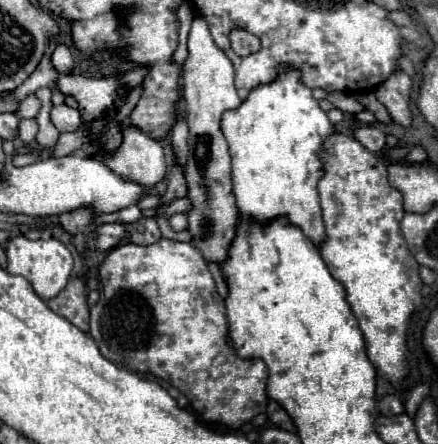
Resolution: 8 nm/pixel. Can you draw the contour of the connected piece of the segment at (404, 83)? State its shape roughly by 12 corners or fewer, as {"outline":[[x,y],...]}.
{"outline":[[396,70],[374,90],[392,120],[412,124],[412,78]]}

